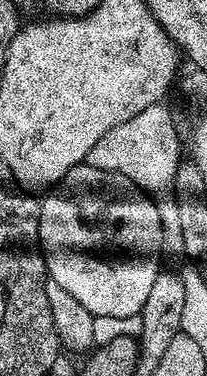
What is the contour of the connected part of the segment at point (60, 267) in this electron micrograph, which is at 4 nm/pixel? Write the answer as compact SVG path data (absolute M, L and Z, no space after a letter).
M87 164L75 166L73 170L66 175L62 183L64 194L52 194L48 199L43 199L40 207L40 234L39 244L42 247L42 255L47 262L47 277L53 282L57 282L62 288L66 288L66 292L70 292L70 296L74 296L74 300L78 300L78 304L82 304L82 308L86 308L97 319L103 318L132 318L135 319L141 308L146 304L146 296L150 296L150 287L154 285L157 274L161 273L160 266L160 250L162 254L162 243L164 241L164 233L160 227L162 215L160 207L149 195L145 194L139 186L131 182L125 174L117 174L110 170L99 170Z

